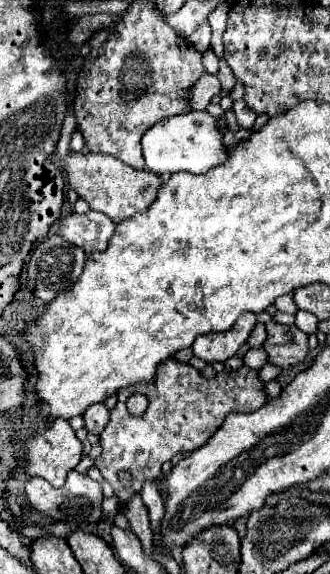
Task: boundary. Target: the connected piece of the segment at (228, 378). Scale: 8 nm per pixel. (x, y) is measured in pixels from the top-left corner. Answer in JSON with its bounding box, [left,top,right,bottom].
[96,357,264,503]

